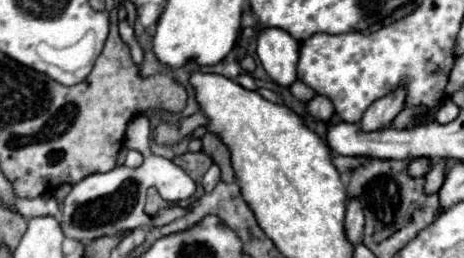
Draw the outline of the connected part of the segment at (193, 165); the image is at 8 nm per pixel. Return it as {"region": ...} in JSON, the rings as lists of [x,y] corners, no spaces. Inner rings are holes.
{"region":[[[187,152],[187,154],[183,154],[183,156],[177,156],[173,162],[179,164],[179,166],[195,180],[197,192],[195,192],[193,198],[201,198],[201,196],[205,194],[205,190],[203,190],[203,186],[201,186],[201,178],[203,178],[203,174],[207,172],[207,168],[213,164],[213,160],[211,160],[205,152],[197,152],[197,154]]]}

